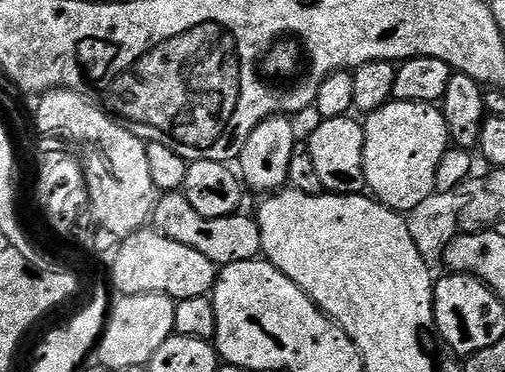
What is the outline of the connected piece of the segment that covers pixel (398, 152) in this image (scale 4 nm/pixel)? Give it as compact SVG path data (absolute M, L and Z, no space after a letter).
M385 103L379 111L365 116L364 126L364 177L369 194L386 207L403 213L414 210L420 201L424 201L435 192L436 169L440 169L440 157L451 146L449 127L441 110L432 103Z

